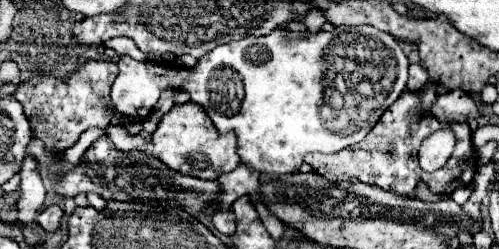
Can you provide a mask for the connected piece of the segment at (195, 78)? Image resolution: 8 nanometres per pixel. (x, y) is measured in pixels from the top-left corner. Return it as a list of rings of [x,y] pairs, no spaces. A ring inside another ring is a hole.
[[[366,24],[356,28],[336,28],[336,30],[306,34],[306,32],[276,28],[266,36],[246,36],[238,42],[216,46],[214,50],[204,54],[194,68],[184,68],[184,66],[178,68],[174,64],[160,64],[152,60],[138,62],[130,56],[120,56],[117,63],[120,72],[110,90],[112,106],[116,112],[130,116],[136,122],[142,122],[148,118],[152,106],[168,86],[182,88],[190,94],[192,102],[200,104],[208,112],[212,124],[220,134],[226,134],[230,130],[236,132],[238,156],[242,164],[260,174],[270,174],[270,176],[294,174],[302,166],[304,156],[310,152],[332,154],[362,142],[374,128],[374,124],[380,120],[384,110],[406,90],[410,62],[392,34],[380,32],[378,28]],[[238,82],[242,82],[244,88],[244,98],[240,102],[238,102]]]

